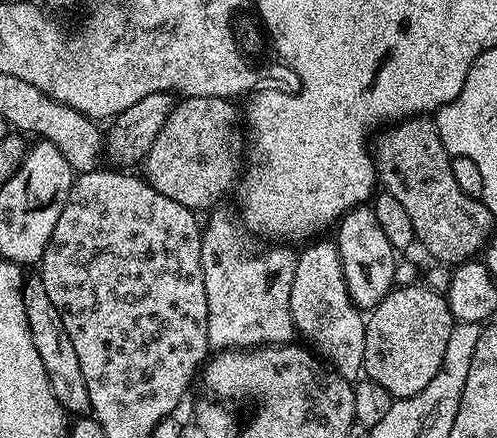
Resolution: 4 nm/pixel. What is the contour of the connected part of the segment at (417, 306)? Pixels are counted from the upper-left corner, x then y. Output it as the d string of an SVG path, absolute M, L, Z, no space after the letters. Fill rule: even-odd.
M394 286L379 305L372 307L364 320L364 378L387 389L394 399L415 397L415 393L420 393L431 382L431 377L439 373L455 322L448 298L442 292L440 295L421 286Z

